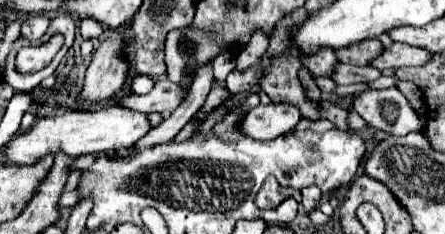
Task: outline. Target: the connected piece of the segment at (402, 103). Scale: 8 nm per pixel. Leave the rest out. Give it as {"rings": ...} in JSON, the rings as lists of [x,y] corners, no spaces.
{"rings":[[[365,90],[355,102],[353,110],[371,126],[393,136],[405,136],[409,132],[423,130],[423,122],[417,118],[409,100],[397,90]]]}

